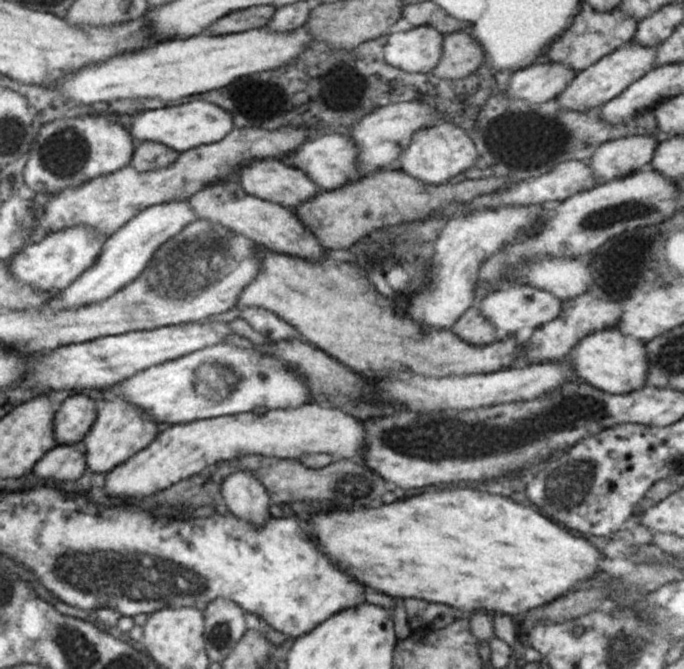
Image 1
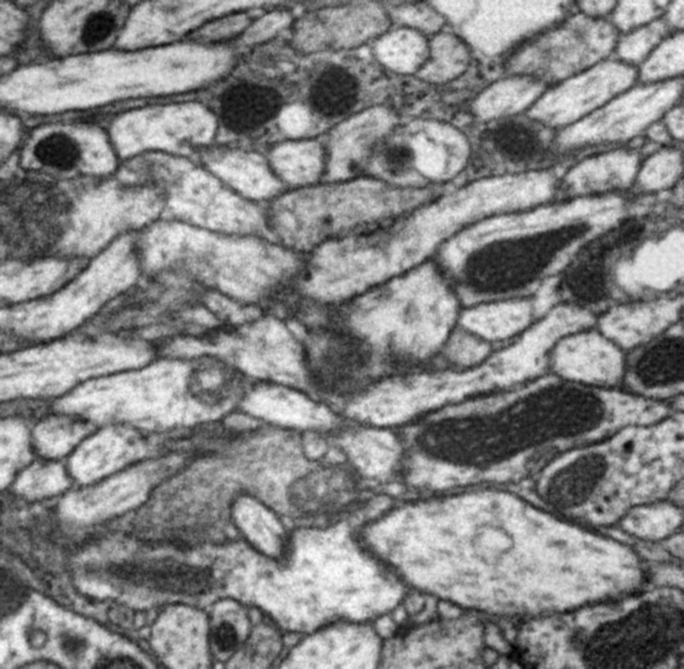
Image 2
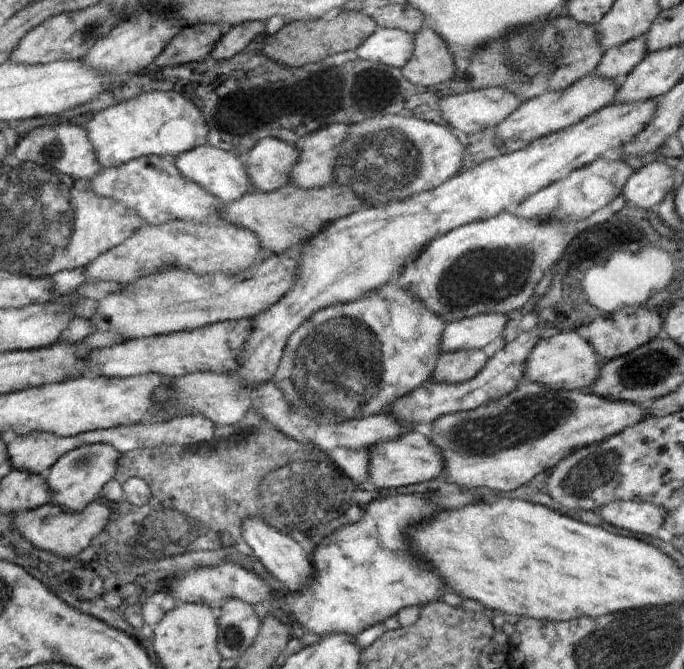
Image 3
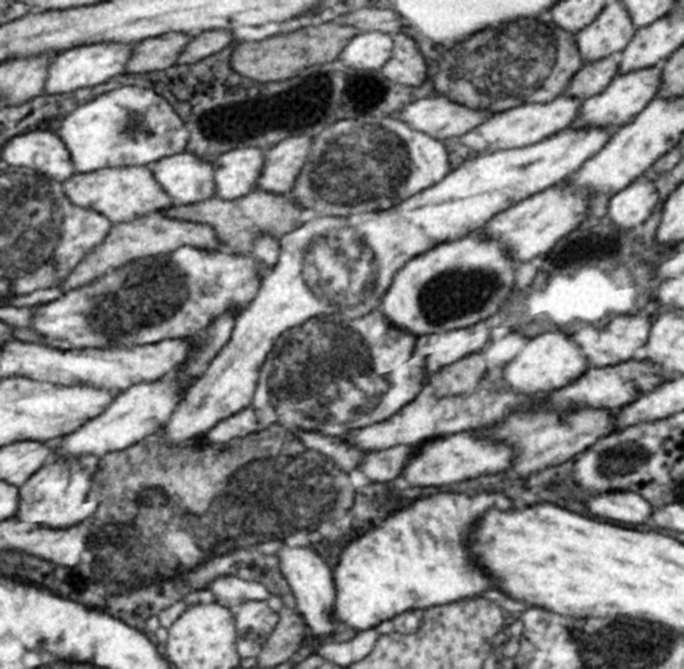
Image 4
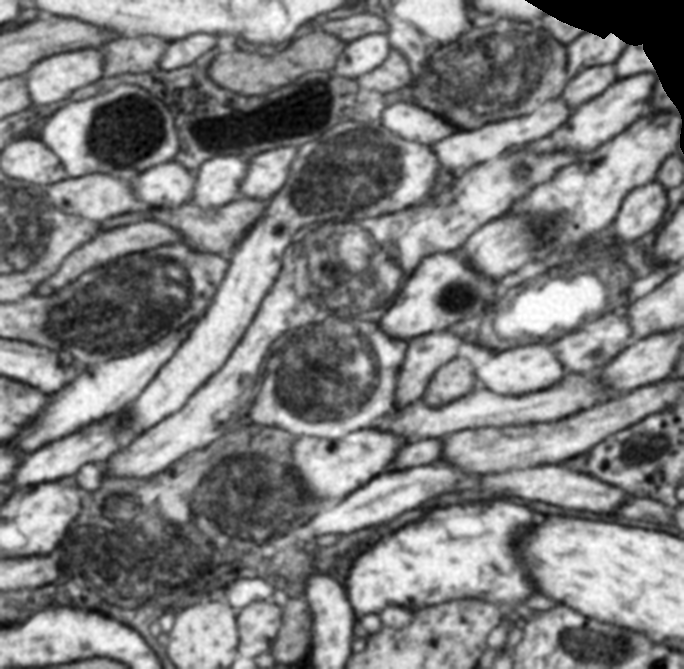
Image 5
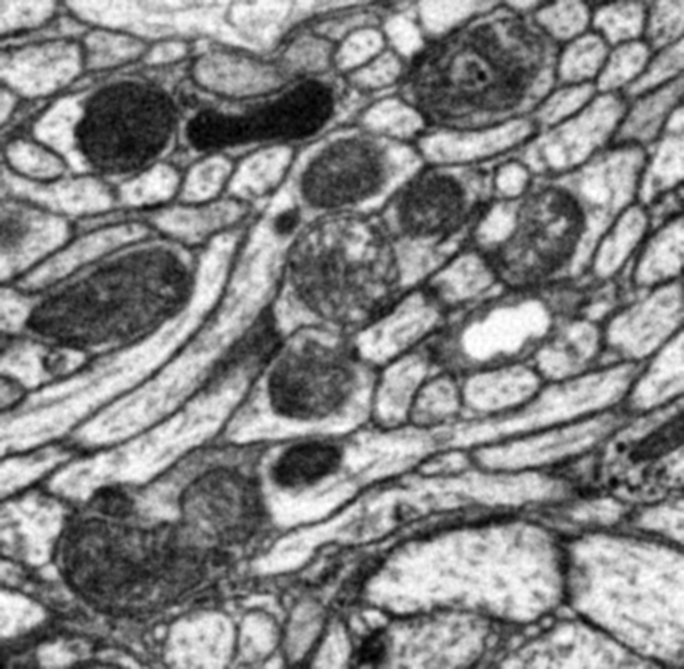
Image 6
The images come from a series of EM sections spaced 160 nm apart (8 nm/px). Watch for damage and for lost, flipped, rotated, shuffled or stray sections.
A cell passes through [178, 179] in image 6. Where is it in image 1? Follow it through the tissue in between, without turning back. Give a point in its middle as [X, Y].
[287, 186]

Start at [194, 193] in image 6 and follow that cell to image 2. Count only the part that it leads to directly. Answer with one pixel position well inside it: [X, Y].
[298, 164]

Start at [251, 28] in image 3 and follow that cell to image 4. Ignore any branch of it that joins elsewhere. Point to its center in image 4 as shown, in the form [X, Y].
[209, 43]

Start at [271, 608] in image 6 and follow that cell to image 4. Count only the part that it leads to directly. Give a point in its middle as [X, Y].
[231, 591]

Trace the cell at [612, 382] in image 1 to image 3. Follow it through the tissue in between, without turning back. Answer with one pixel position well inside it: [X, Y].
[567, 362]

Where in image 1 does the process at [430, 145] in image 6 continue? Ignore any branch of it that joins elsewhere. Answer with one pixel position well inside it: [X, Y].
[594, 87]

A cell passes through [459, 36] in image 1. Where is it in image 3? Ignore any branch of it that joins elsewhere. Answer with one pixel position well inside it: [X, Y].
[432, 63]

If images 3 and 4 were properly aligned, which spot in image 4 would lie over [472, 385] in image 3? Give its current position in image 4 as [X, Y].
[480, 382]

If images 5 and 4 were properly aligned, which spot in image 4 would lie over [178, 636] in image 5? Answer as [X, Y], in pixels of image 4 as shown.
[180, 639]

